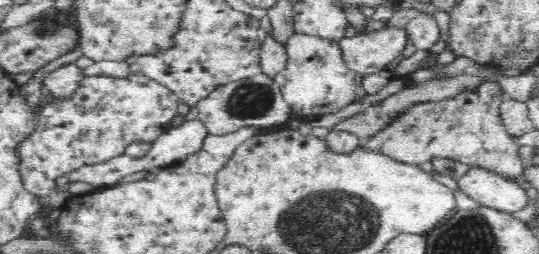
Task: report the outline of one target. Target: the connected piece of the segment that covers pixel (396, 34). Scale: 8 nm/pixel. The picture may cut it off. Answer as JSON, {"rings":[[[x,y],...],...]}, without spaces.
{"rings":[[[389,26],[363,35],[343,36],[339,44],[345,66],[357,76],[365,78],[369,74],[379,74],[386,70],[387,73],[391,72],[391,77],[384,78],[384,81],[408,81],[405,74],[396,74],[391,68],[392,60],[403,56],[407,40],[405,29]]]}

